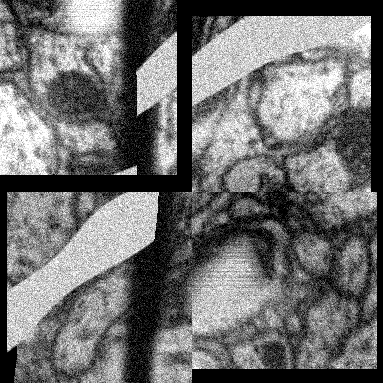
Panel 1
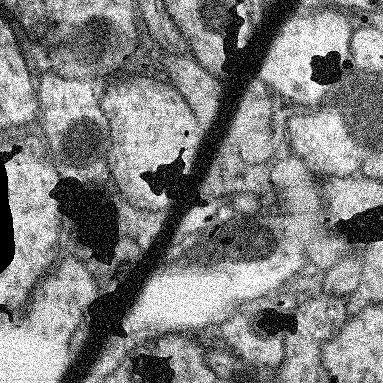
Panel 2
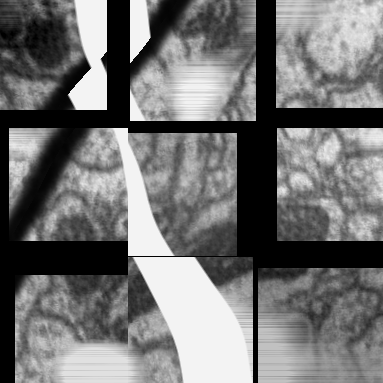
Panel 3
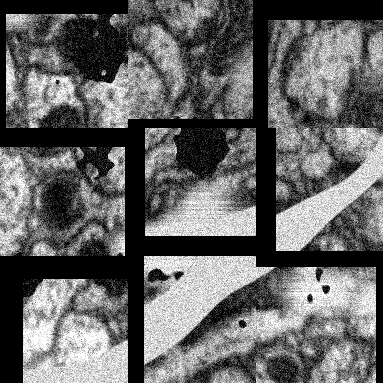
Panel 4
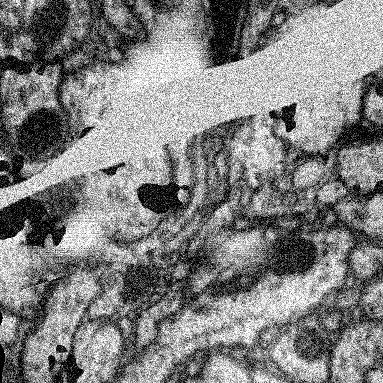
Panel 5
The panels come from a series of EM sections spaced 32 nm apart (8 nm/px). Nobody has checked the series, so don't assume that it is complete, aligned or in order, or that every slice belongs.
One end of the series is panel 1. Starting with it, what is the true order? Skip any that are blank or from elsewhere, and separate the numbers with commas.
1, 3, 4, 2, 5

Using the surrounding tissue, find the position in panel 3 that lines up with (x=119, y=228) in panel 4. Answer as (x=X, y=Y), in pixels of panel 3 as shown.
(x=102, y=207)

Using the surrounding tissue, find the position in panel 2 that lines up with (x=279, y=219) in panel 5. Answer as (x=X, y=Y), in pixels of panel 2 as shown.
(x=229, y=199)

